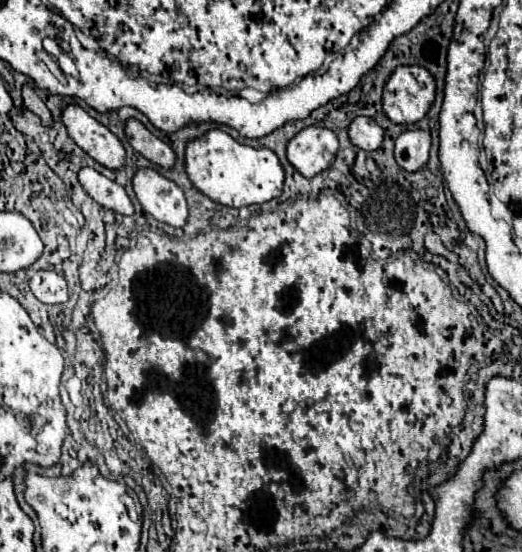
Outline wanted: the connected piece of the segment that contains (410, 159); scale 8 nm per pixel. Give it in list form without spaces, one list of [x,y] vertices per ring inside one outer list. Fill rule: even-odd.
[[[407,130],[395,140],[395,160],[407,172],[417,172],[429,160],[431,136],[425,130]]]

